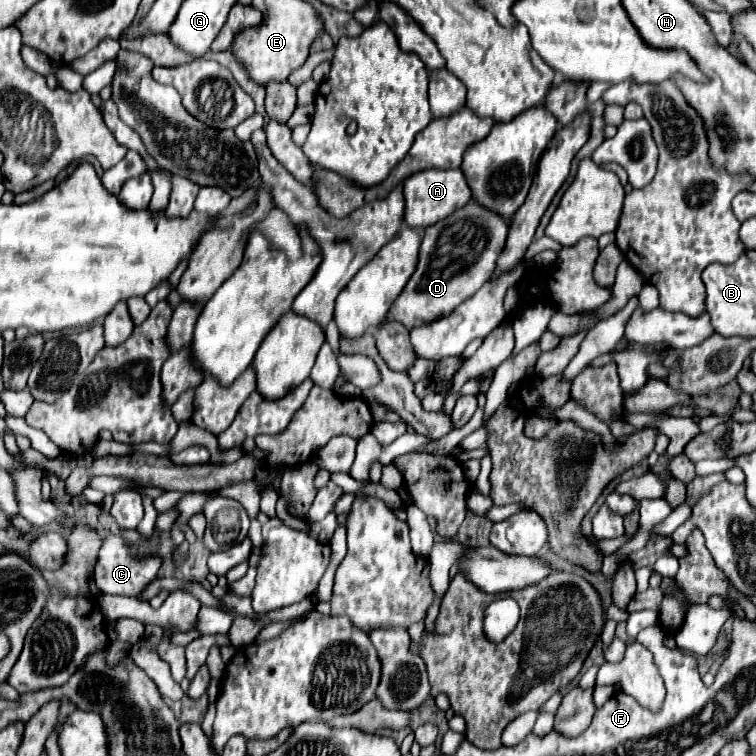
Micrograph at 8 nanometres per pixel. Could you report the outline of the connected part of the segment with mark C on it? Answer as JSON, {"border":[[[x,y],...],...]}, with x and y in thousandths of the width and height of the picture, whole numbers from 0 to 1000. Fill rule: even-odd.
{"border":[[[146,708],[138,713],[132,729],[130,729],[130,742],[127,742],[127,750],[124,750],[124,771],[130,774],[130,779],[135,784],[146,784],[146,787],[167,787],[167,790],[183,790],[209,761],[209,753],[212,753],[212,745],[214,739],[209,734],[193,734],[190,739],[188,737],[180,737],[177,729],[172,726],[172,721],[161,713],[161,710],[153,710],[153,708]]]}

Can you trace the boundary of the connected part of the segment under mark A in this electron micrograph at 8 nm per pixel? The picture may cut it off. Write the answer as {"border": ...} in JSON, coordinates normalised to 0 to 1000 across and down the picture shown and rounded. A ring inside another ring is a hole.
{"border":[[[566,224],[548,229],[548,234],[540,234],[534,239],[534,266],[537,266],[534,295],[540,300],[574,298],[574,292],[590,290],[595,282],[614,274],[616,266],[622,266],[622,261],[624,253],[616,242],[611,224]]]}

